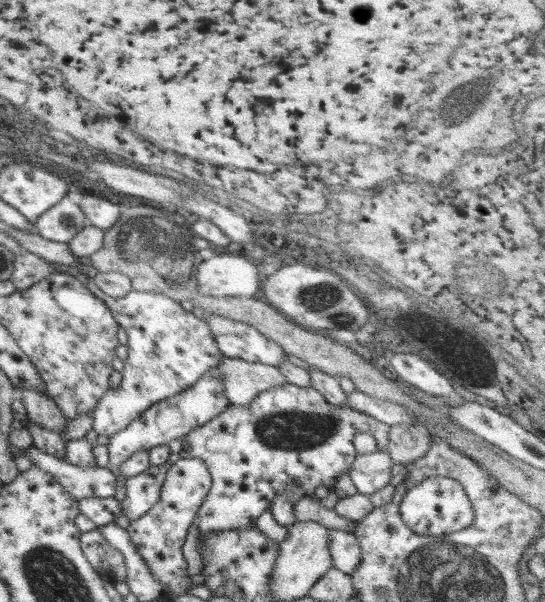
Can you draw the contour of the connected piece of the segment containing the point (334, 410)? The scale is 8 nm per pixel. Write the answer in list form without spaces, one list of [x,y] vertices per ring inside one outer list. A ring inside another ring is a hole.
[[[284,384],[283,386],[273,387],[269,390],[260,392],[249,404],[247,410],[243,407],[235,407],[233,405],[228,406],[220,415],[213,417],[213,420],[209,420],[208,423],[204,425],[198,426],[194,428],[189,434],[182,436],[181,438],[177,438],[174,441],[171,440],[167,445],[170,448],[169,458],[159,466],[151,465],[149,469],[145,472],[141,472],[137,474],[137,476],[130,477],[125,481],[125,499],[120,502],[121,514],[124,514],[129,518],[130,521],[137,520],[141,518],[146,512],[149,512],[149,509],[157,504],[158,498],[160,497],[160,490],[163,486],[164,480],[166,479],[166,474],[169,468],[173,466],[173,463],[176,460],[181,458],[198,458],[201,459],[204,463],[206,463],[208,471],[212,476],[212,485],[208,495],[205,496],[205,501],[203,501],[203,505],[201,505],[200,509],[197,511],[197,526],[199,526],[200,530],[200,540],[201,545],[199,545],[199,553],[201,554],[201,558],[204,555],[204,548],[206,547],[206,538],[216,532],[219,531],[230,531],[237,529],[246,529],[252,526],[256,526],[255,521],[263,514],[263,511],[270,508],[271,504],[273,504],[273,500],[277,500],[277,495],[285,495],[285,498],[291,502],[291,506],[295,506],[303,496],[309,496],[309,498],[314,498],[314,490],[319,488],[320,486],[333,487],[336,483],[336,480],[343,474],[348,473],[350,471],[351,465],[356,457],[355,447],[353,447],[353,438],[357,432],[367,432],[367,434],[371,434],[373,438],[376,440],[376,446],[379,450],[388,452],[388,444],[389,444],[389,431],[390,426],[385,424],[384,422],[375,420],[372,416],[367,415],[366,413],[359,412],[357,409],[345,405],[345,404],[329,404],[327,400],[325,400],[324,396],[321,396],[321,393],[318,390],[315,390],[312,386],[309,388],[301,388],[295,386],[294,384]],[[185,442],[189,442],[189,448],[183,448],[183,444]]]

